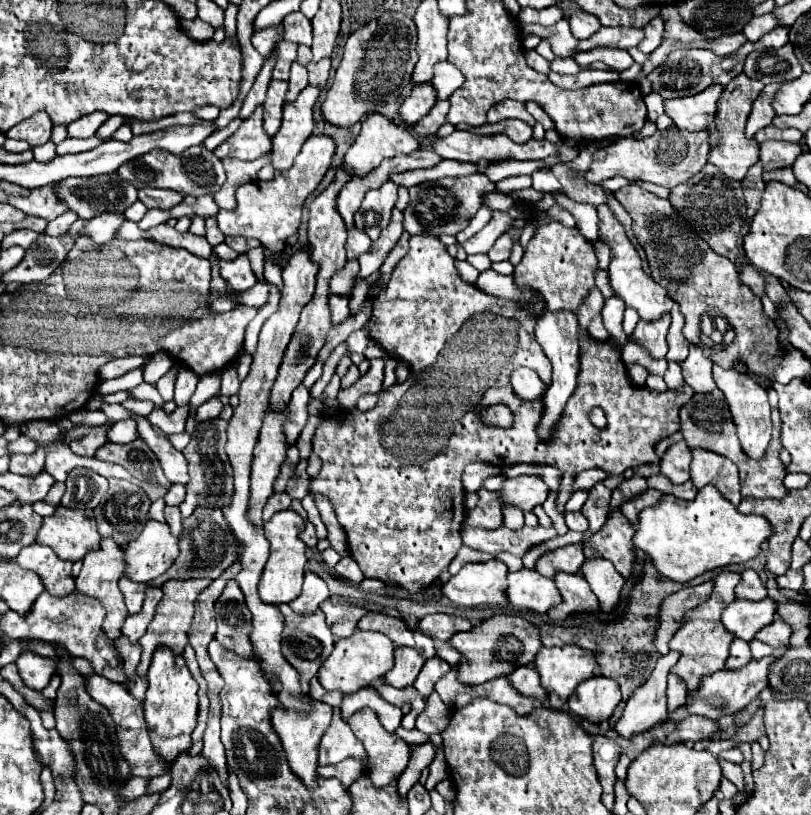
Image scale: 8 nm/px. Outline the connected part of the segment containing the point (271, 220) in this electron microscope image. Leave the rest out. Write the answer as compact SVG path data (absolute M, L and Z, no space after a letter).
M326 135L308 137L306 143L302 145L302 151L298 153L292 169L278 171L272 181L252 181L252 183L238 187L236 209L232 209L232 211L220 209L216 215L218 229L224 235L258 239L262 243L262 247L266 247L268 251L280 253L286 245L286 239L298 229L304 199L322 181L324 173L330 167L332 155L334 155L334 141L330 137L326 137Z

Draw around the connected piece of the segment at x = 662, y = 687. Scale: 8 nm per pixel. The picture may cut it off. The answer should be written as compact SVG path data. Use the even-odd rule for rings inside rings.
M676 651L660 657L650 677L630 695L622 717L614 725L614 731L622 739L630 741L634 735L650 731L654 725L666 721L666 677L678 657Z

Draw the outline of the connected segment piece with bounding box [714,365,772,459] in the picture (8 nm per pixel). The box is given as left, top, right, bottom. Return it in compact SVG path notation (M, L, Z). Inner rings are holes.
M714 365L714 381L722 389L722 393L728 401L728 407L730 407L732 419L736 423L736 431L738 431L738 439L742 443L742 449L752 459L762 459L766 449L768 449L770 437L772 437L772 419L770 419L772 409L768 405L766 389L760 383L756 383L748 373L740 373L734 369L722 369L718 365Z

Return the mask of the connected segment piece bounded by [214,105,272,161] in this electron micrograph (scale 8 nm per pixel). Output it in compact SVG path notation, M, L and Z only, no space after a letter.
M258 105L254 109L254 113L242 121L240 129L232 137L228 137L220 147L216 147L214 155L218 159L234 157L234 159L242 159L242 161L254 161L260 155L268 153L272 149L272 141L264 133L262 113L264 113L264 107Z

